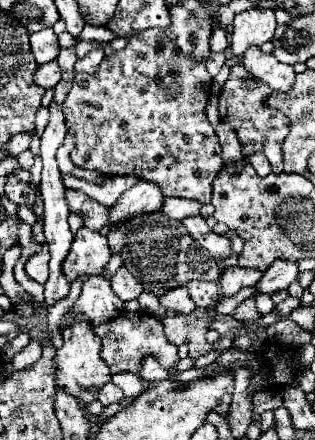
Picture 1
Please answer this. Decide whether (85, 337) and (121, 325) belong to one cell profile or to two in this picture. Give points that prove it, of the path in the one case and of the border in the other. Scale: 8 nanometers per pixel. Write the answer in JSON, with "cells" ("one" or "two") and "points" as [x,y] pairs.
{"cells":"two","points":[[95,325],[96,334],[102,341],[100,356],[108,364],[113,375]]}

